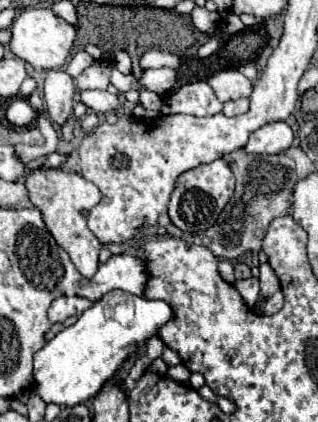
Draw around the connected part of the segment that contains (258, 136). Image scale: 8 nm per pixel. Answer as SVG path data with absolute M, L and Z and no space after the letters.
M275 121L259 127L251 133L245 151L249 155L263 155L263 153L281 153L289 149L293 143L293 131L285 121Z

